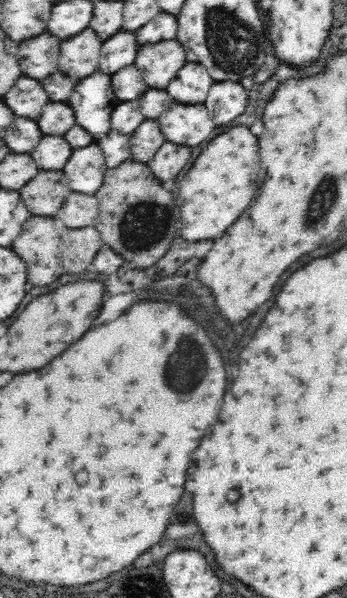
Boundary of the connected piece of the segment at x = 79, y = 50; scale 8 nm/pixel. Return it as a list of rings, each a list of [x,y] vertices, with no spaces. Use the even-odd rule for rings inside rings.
[[[91,28],[71,40],[65,40],[59,54],[59,72],[77,83],[85,76],[91,76],[97,72],[101,46],[103,42]]]

